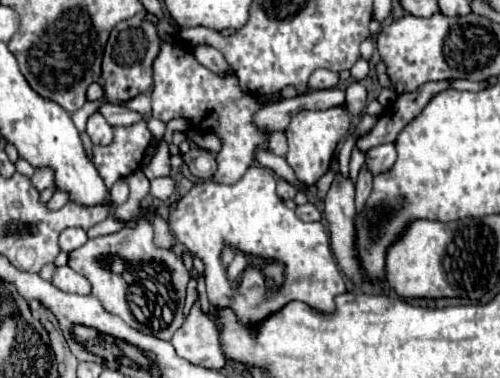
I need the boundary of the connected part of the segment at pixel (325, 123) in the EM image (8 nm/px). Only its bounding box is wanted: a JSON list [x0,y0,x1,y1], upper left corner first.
[286,107,350,185]

